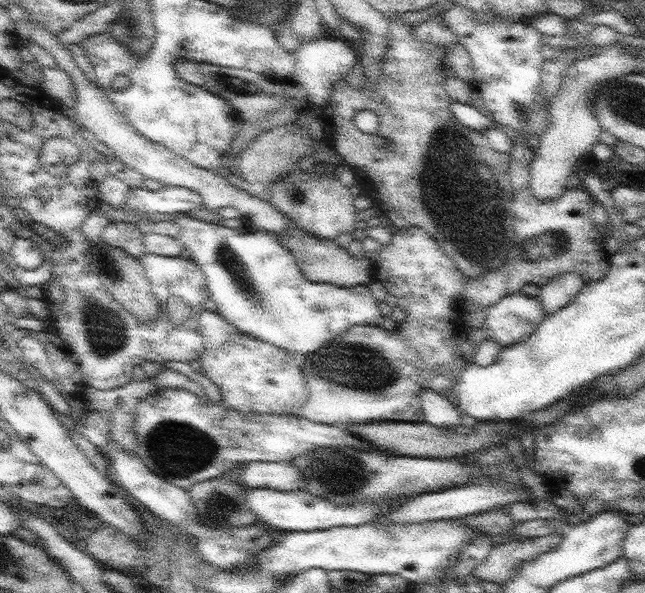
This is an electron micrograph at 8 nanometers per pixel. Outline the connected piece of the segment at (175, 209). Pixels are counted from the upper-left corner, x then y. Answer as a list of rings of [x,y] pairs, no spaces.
[[[185,186],[164,187],[162,190],[146,190],[145,187],[130,188],[126,207],[136,216],[134,222],[142,220],[138,212],[150,214],[174,214],[202,209],[203,198],[196,189]]]

